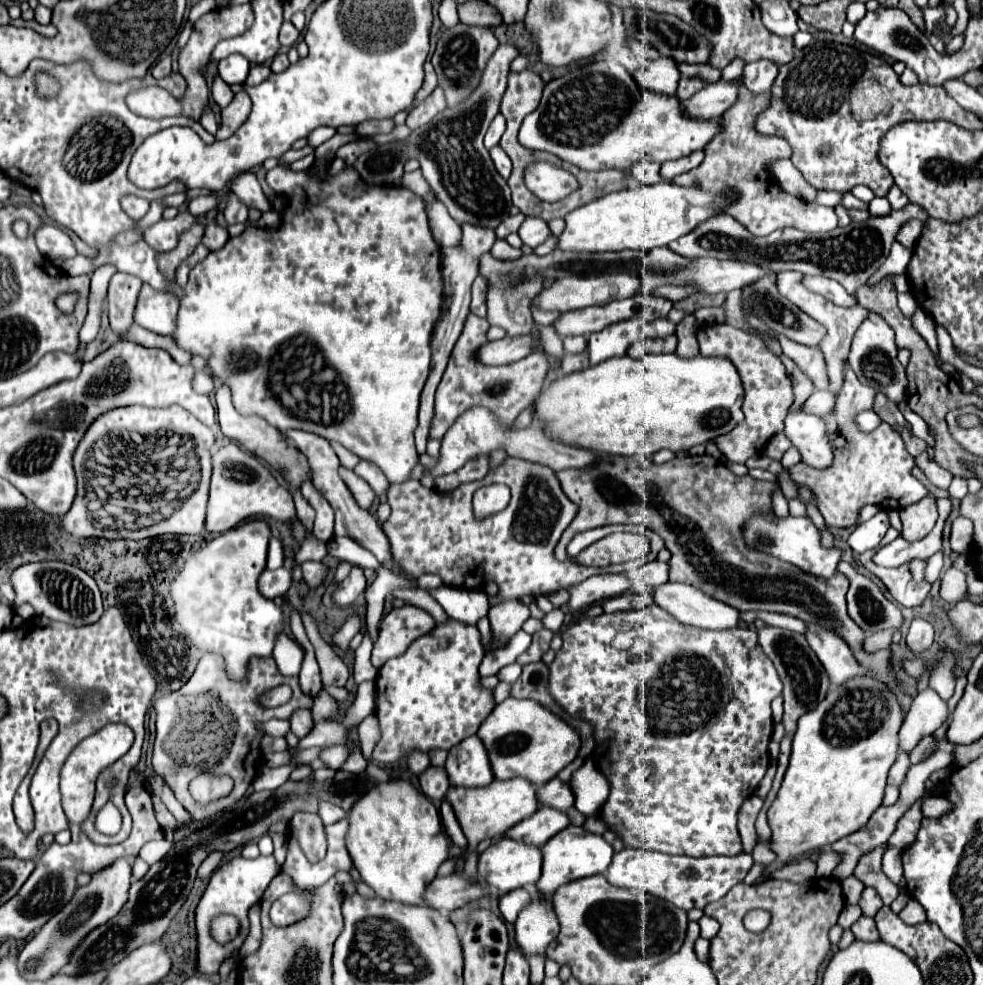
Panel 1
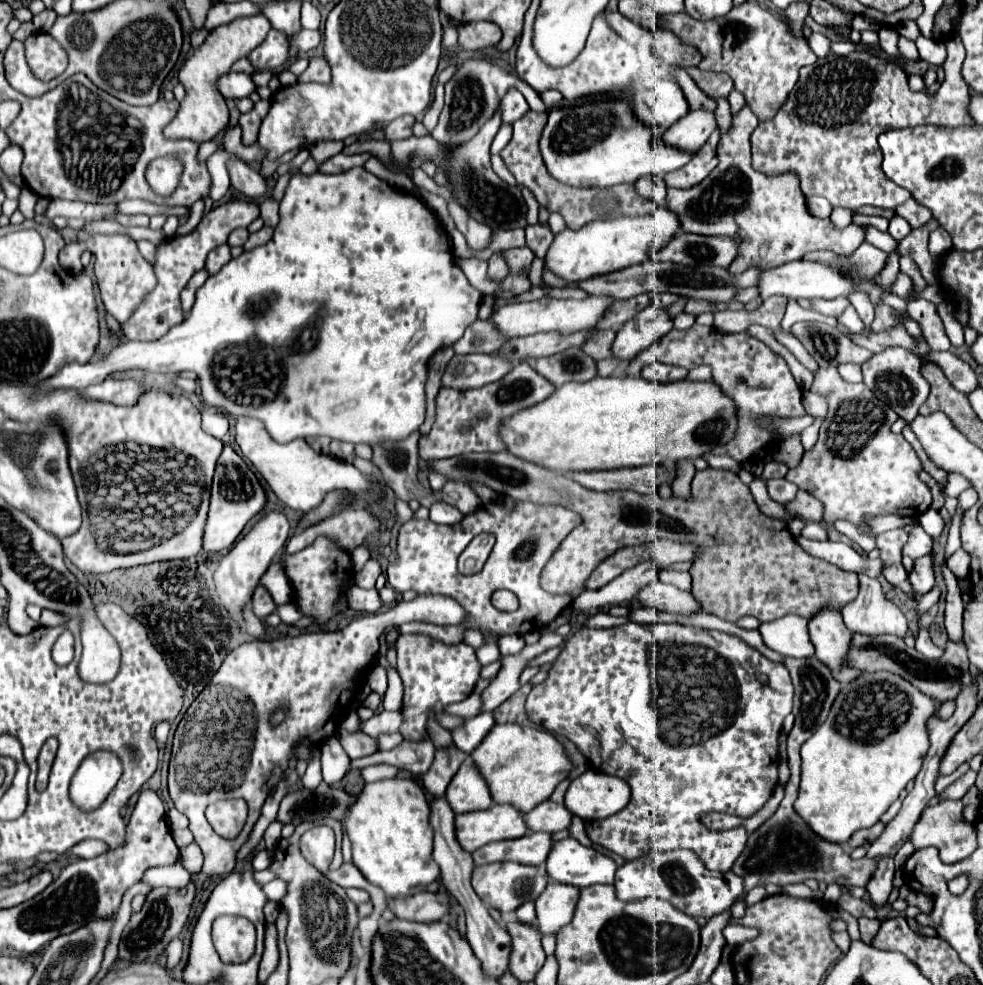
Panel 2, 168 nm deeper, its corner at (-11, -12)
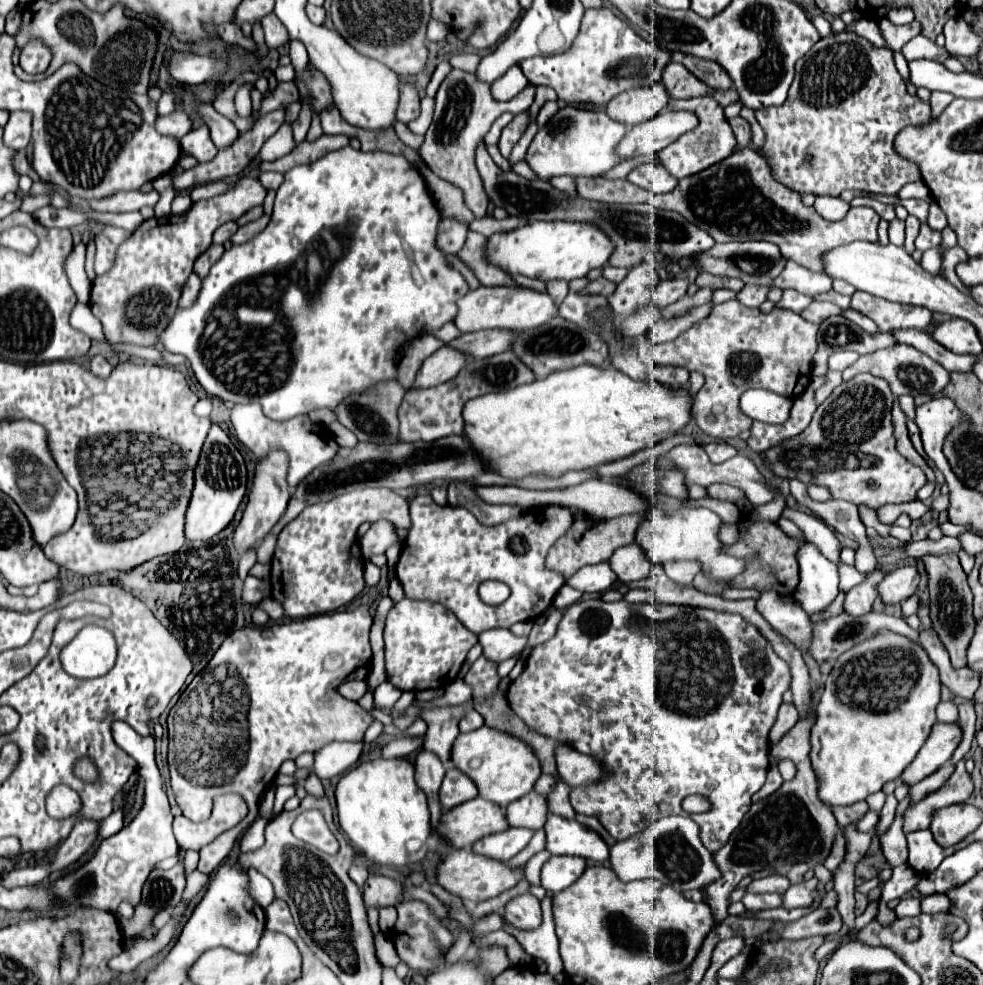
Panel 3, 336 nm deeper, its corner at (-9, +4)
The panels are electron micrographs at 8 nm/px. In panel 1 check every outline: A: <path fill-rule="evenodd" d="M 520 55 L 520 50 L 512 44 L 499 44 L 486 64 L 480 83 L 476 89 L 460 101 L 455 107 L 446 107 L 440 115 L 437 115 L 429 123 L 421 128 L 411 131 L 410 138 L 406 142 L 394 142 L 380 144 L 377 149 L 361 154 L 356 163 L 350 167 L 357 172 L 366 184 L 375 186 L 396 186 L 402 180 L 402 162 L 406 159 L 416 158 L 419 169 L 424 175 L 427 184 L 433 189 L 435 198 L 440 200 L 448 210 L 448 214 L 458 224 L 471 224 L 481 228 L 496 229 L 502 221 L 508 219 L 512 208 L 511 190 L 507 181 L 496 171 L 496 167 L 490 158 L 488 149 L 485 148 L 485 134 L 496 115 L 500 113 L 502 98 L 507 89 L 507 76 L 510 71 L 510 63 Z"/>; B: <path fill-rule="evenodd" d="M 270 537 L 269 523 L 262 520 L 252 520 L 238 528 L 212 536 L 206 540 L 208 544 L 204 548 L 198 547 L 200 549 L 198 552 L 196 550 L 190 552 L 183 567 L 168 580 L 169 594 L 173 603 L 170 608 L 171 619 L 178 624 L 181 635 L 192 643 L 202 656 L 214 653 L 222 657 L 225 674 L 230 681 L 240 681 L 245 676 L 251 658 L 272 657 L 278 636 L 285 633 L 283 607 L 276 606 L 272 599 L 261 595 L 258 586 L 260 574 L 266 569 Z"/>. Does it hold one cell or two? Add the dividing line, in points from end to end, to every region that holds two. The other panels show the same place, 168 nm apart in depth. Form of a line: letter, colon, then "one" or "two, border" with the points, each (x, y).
A: one
B: one

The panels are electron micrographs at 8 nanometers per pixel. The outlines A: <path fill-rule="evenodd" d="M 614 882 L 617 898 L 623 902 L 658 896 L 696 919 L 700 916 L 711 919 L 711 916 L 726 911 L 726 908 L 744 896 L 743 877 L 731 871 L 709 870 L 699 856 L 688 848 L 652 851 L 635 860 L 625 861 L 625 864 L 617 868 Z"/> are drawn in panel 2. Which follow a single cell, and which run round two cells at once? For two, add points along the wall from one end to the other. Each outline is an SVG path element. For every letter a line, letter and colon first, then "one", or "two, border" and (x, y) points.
A: one

